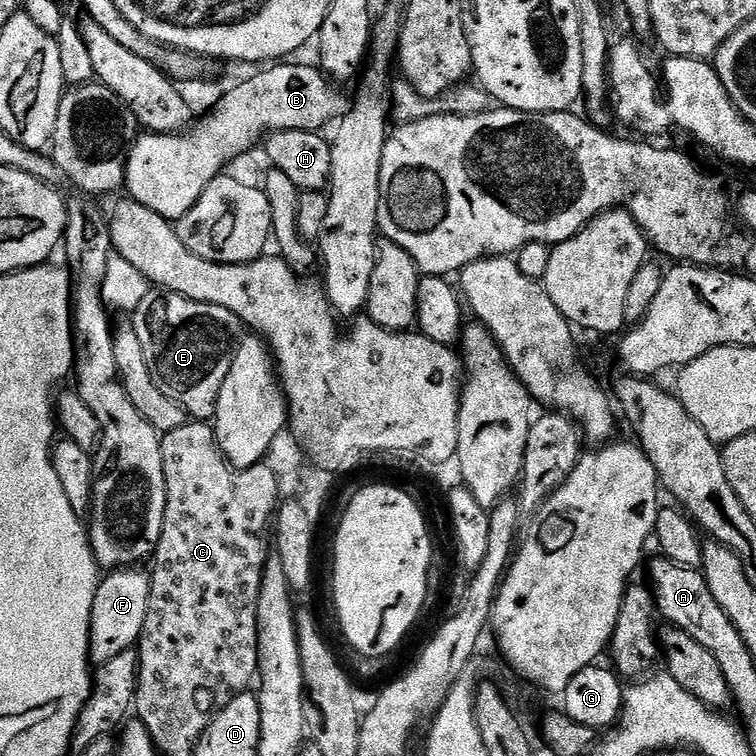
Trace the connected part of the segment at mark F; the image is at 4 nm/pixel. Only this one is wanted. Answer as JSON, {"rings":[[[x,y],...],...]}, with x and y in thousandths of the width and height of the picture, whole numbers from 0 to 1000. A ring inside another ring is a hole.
{"rings":[[[179,750],[148,754],[134,766],[124,786],[124,807],[119,812],[116,870],[123,880],[146,876],[155,865],[181,856],[190,837],[193,807],[198,802],[200,761]]]}

